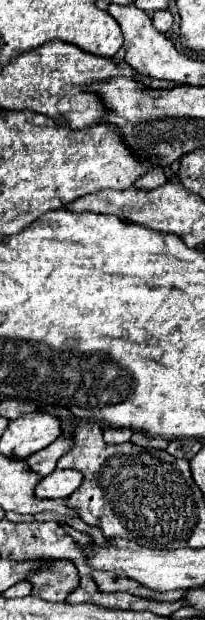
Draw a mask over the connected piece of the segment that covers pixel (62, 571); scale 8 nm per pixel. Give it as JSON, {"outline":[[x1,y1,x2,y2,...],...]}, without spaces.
{"outline":[[68,560,54,562,48,570,32,576,32,596,48,602,62,602,78,586,78,570]]}

